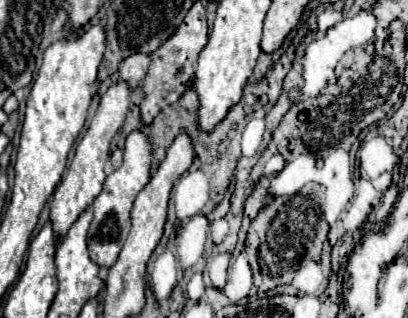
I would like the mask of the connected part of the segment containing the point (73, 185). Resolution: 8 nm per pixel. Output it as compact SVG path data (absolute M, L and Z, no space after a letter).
M117 81L113 87L109 87L109 91L101 97L99 109L93 117L93 121L89 123L89 129L85 133L85 137L77 143L75 149L75 157L69 165L69 173L67 177L59 183L59 187L53 193L53 201L51 201L51 213L49 213L49 221L53 225L55 237L57 237L57 245L59 241L67 235L69 227L77 221L77 217L93 203L93 199L101 193L101 185L105 181L105 163L109 161L109 143L113 139L113 135L119 131L119 127L125 121L127 109L131 103L131 91L127 87L127 83Z

